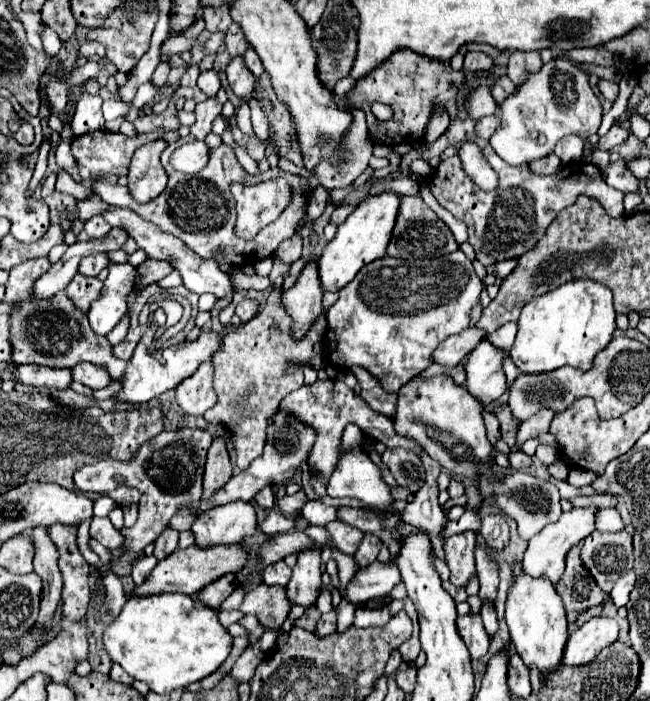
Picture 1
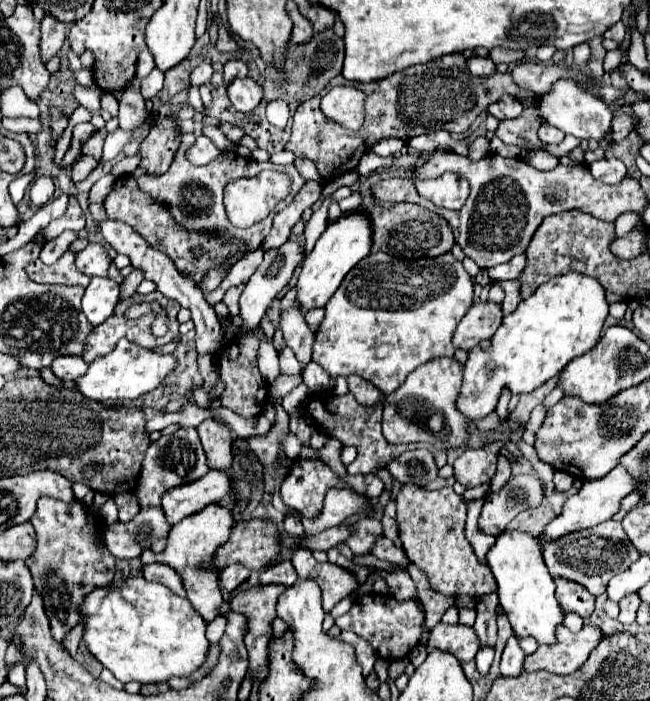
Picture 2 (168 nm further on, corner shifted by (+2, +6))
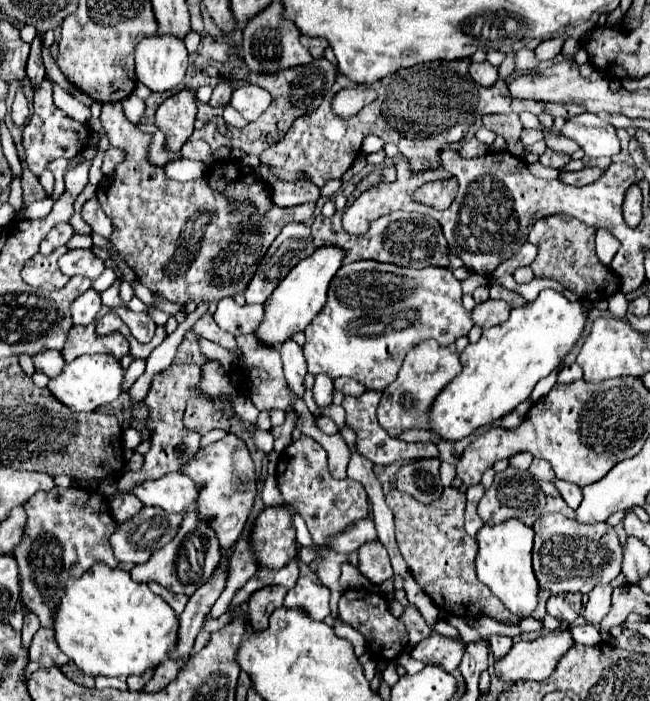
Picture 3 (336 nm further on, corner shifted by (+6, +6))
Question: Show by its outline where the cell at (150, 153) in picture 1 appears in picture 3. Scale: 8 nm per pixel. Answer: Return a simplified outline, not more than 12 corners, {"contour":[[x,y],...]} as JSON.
{"contour":[[196,90],[164,100],[156,126],[180,152],[194,130]]}

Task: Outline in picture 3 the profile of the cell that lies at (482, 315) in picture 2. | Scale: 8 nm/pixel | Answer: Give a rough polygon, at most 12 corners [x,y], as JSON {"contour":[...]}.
{"contour":[[486,300],[472,310],[476,326],[504,322],[512,306],[506,300]]}

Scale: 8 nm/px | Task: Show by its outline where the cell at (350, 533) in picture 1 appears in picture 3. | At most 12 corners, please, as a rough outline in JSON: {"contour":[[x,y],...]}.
{"contour":[[380,542],[358,550],[358,570],[372,584],[394,576]]}

